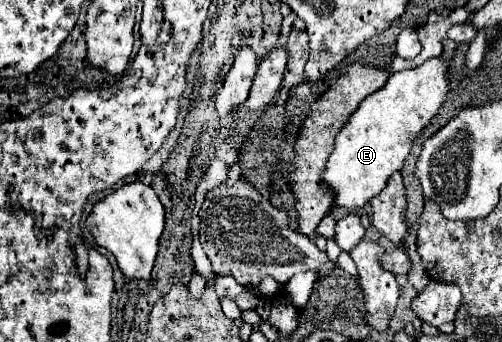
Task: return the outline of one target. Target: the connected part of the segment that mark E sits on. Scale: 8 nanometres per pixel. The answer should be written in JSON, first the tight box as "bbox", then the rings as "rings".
{"bbox":[323,42,457,208],"rings":[[[443,42],[443,54],[425,64],[391,74],[387,84],[367,96],[351,120],[335,138],[335,150],[327,160],[323,182],[335,188],[335,204],[345,208],[359,208],[369,198],[377,196],[387,178],[403,168],[405,158],[413,148],[415,136],[431,122],[449,92],[449,64],[455,58],[457,44]]]}

